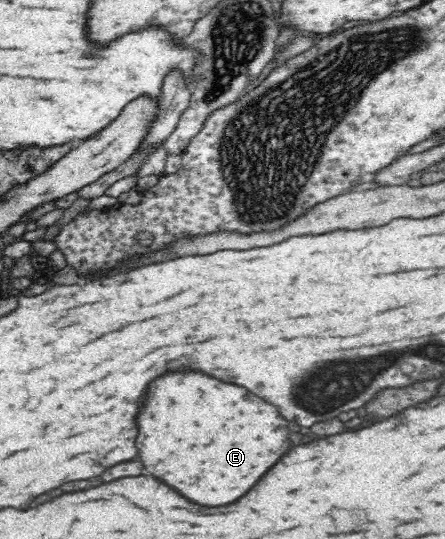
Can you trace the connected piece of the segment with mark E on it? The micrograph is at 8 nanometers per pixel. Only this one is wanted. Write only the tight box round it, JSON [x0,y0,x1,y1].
[137,369,291,507]

